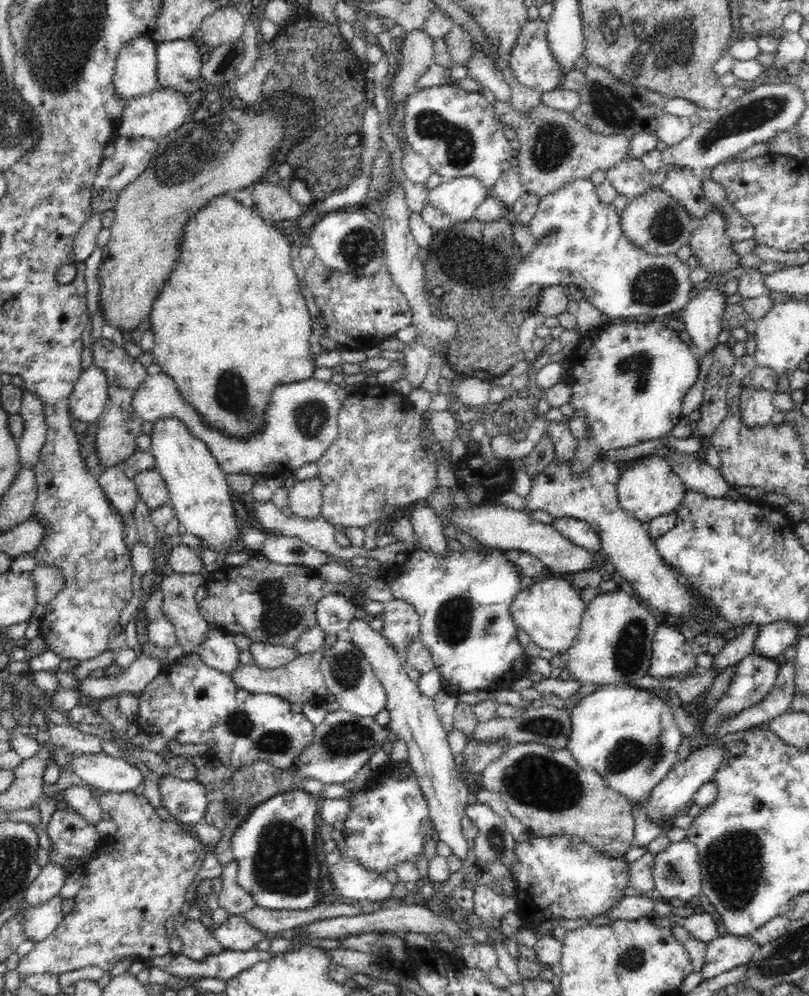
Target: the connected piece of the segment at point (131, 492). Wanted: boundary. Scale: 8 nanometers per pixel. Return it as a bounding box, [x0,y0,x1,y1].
[99,466,139,519]

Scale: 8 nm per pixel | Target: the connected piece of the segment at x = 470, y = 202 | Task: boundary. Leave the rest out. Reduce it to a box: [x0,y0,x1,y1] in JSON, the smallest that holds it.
[427,176,489,222]

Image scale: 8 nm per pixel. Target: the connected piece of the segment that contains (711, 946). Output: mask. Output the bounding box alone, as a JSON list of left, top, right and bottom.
[702,933,760,978]

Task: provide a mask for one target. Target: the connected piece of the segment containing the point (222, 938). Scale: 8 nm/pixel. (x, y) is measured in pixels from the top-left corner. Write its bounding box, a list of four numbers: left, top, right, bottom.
[212,915,269,951]

